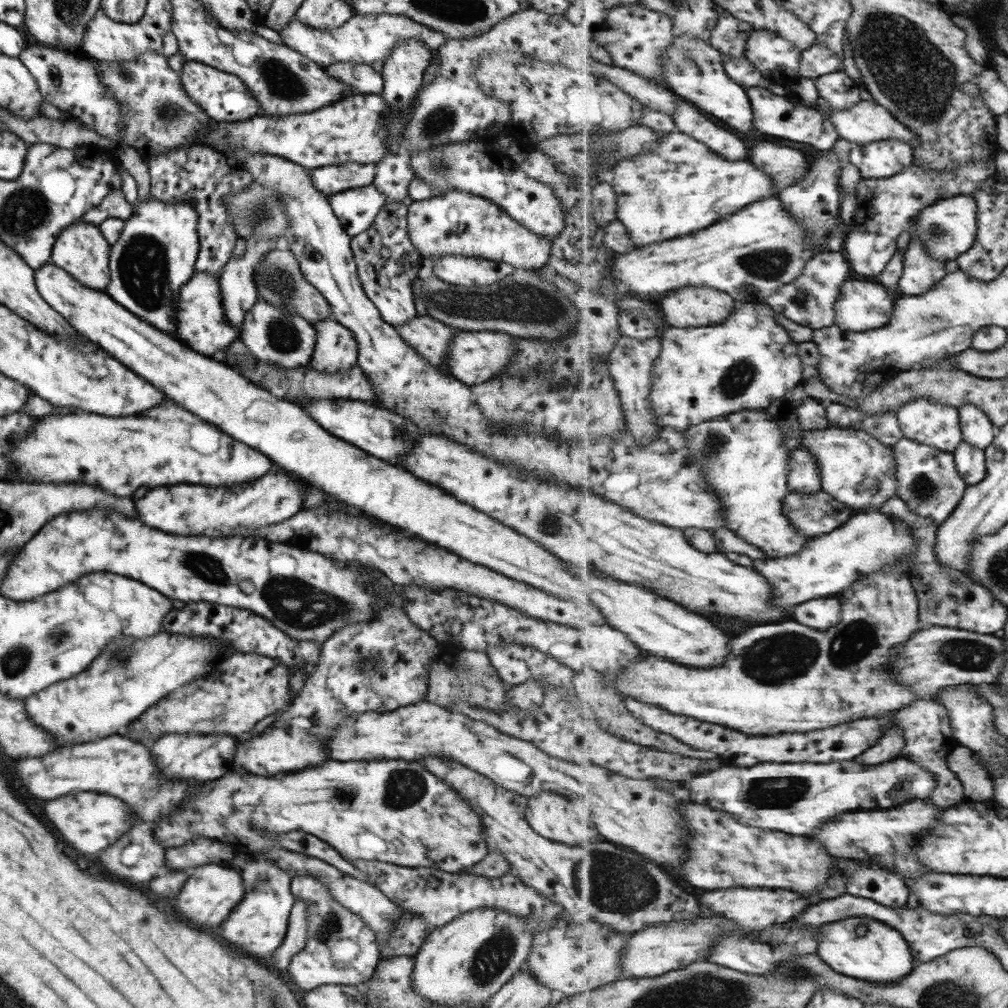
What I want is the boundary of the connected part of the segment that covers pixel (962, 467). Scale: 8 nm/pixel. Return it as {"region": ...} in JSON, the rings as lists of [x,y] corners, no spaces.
{"region":[[[963,441],[954,451],[957,470],[968,486],[979,484],[987,474],[986,450],[977,449]]]}

